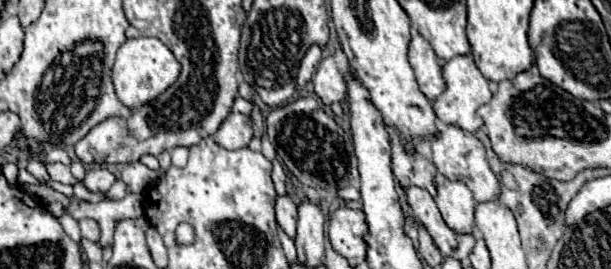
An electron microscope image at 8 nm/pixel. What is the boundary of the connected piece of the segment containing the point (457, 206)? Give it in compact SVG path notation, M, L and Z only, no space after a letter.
M446 180L446 184L438 186L436 196L438 210L444 222L458 234L472 234L474 232L474 208L476 200L472 192L462 182Z

